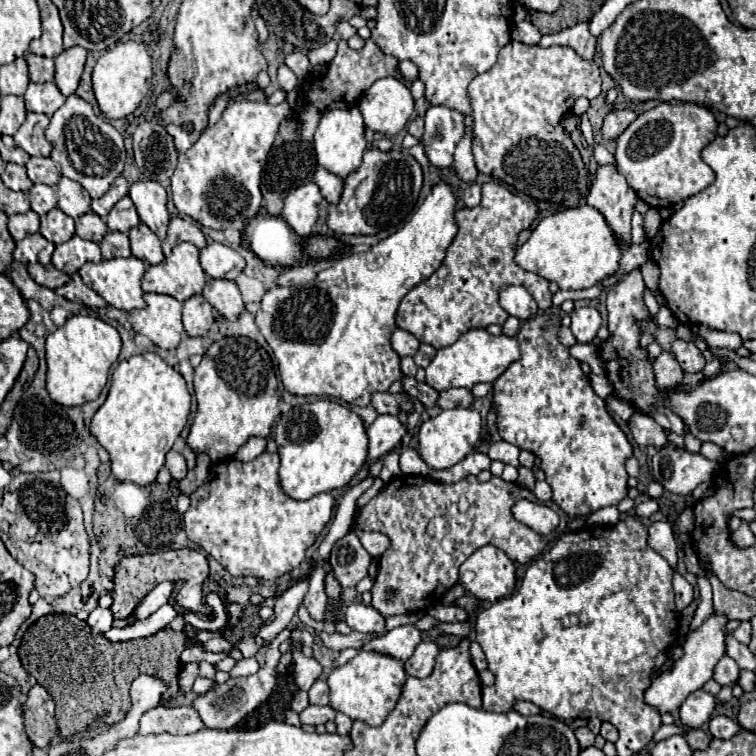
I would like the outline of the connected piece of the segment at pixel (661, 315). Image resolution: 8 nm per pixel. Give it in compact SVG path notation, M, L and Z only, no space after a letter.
M660 307L660 311L658 311L658 315L656 315L654 321L656 321L660 327L676 327L676 325L678 325L676 317L672 315L672 311L670 311L668 307Z

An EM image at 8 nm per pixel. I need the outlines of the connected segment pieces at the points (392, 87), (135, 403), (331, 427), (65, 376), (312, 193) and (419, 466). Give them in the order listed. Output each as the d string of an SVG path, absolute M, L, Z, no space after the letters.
M384 77L378 79L366 93L362 93L358 99L358 109L366 127L392 137L412 119L414 99L404 81L396 77Z
M142 353L118 363L104 405L92 417L90 433L110 453L112 473L120 481L150 485L164 467L164 457L182 433L190 413L184 377L156 353Z
M330 399L304 403L298 405L298 411L288 411L286 415L282 415L276 425L276 443L280 455L280 485L292 499L310 499L318 493L346 487L350 479L364 467L368 457L368 435L364 421L354 411Z
M88 315L70 317L62 327L46 337L46 387L50 397L64 407L82 405L86 401L98 399L100 391L108 381L110 367L118 359L120 347L120 335L110 323Z
M314 183L302 185L286 197L282 217L300 237L308 237L316 223L316 209L320 201L320 189Z
M412 447L400 449L400 469L404 475L428 475L428 465L422 461L420 453Z

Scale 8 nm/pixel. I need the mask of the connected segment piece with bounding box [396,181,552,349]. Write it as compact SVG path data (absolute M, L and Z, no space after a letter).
M488 181L482 187L482 201L472 209L458 209L456 223L458 235L448 247L442 265L430 275L430 279L416 285L400 303L396 313L396 325L412 333L418 341L430 343L440 349L456 341L462 333L476 327L504 325L506 311L498 303L498 293L506 285L522 285L528 289L528 275L536 277L536 287L530 295L538 307L548 311L552 307L550 291L544 277L538 273L524 271L516 265L516 243L522 229L530 227L538 217L538 207L520 195L508 191L500 181Z

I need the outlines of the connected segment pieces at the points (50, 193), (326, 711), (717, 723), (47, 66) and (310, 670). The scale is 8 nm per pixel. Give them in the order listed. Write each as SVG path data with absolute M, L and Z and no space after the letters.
M42 183L32 185L32 189L28 191L28 199L30 199L32 209L40 217L44 217L50 209L56 207L56 191L52 187L48 187L48 185L42 185Z
M310 705L306 707L302 713L300 713L300 721L306 723L306 725L326 725L328 721L334 721L336 717L336 711L330 707L330 705Z
M718 715L710 721L710 733L716 739L732 739L740 731L740 725L724 715Z
M26 53L24 59L30 67L30 81L34 83L46 83L54 81L54 60L48 57L40 57L34 53Z
M294 653L294 681L300 689L308 691L320 675L322 665L316 659L306 659L302 653Z

